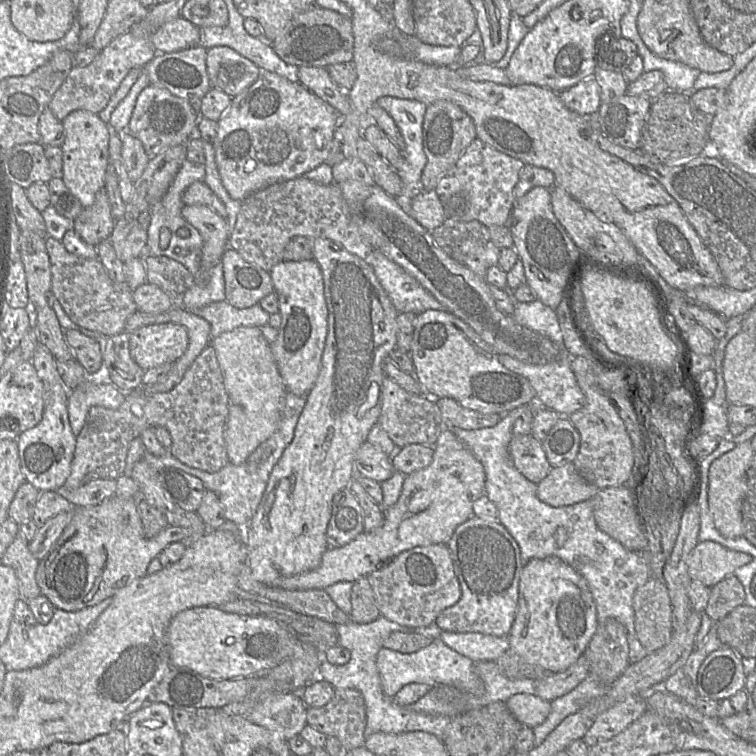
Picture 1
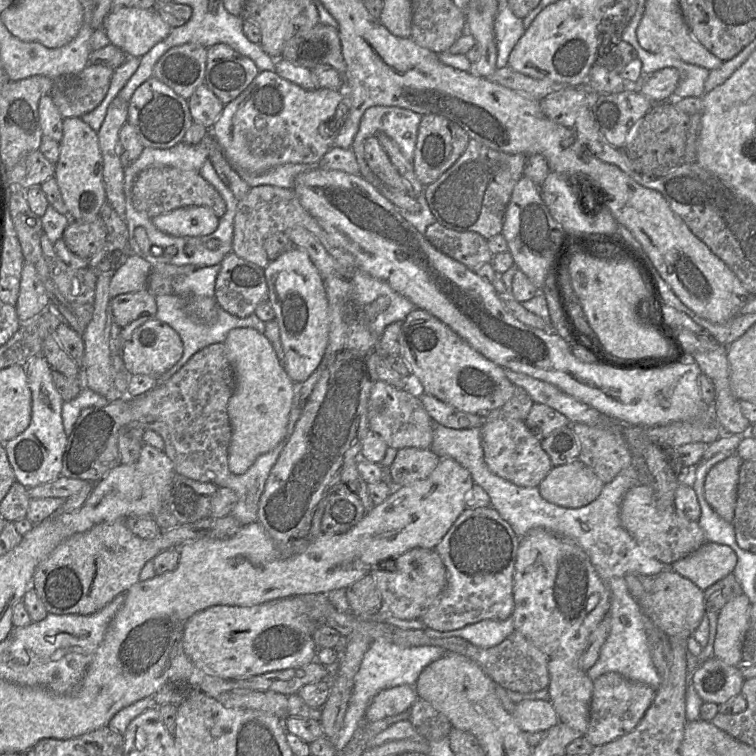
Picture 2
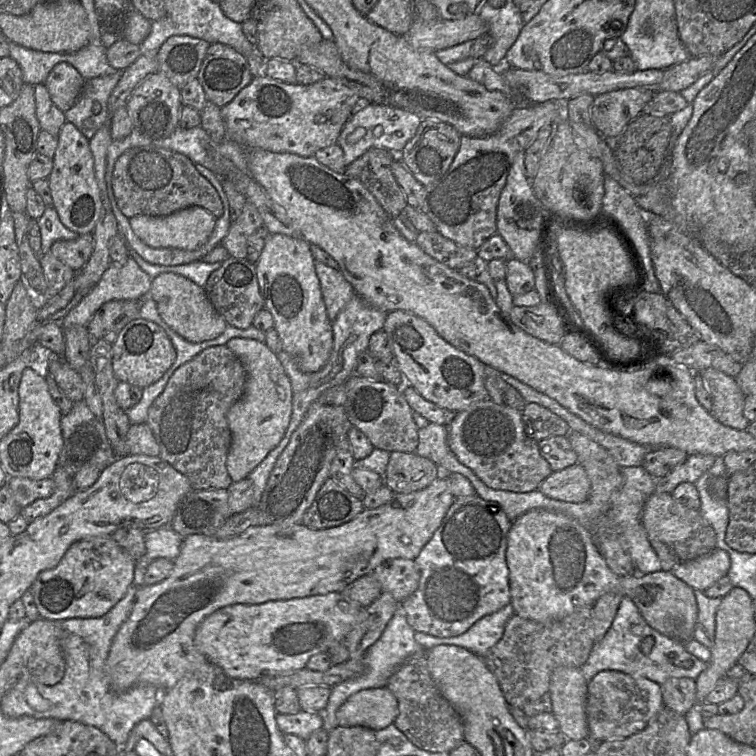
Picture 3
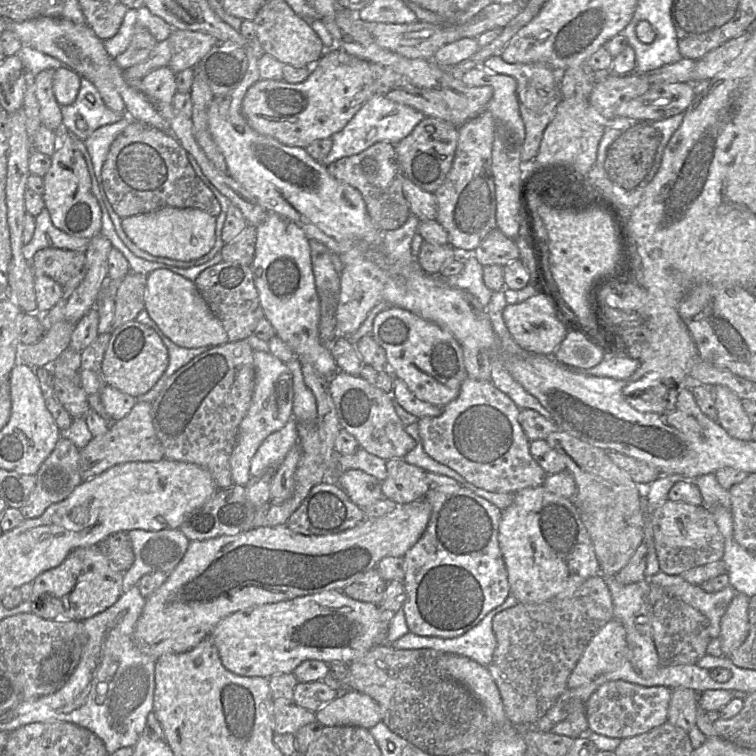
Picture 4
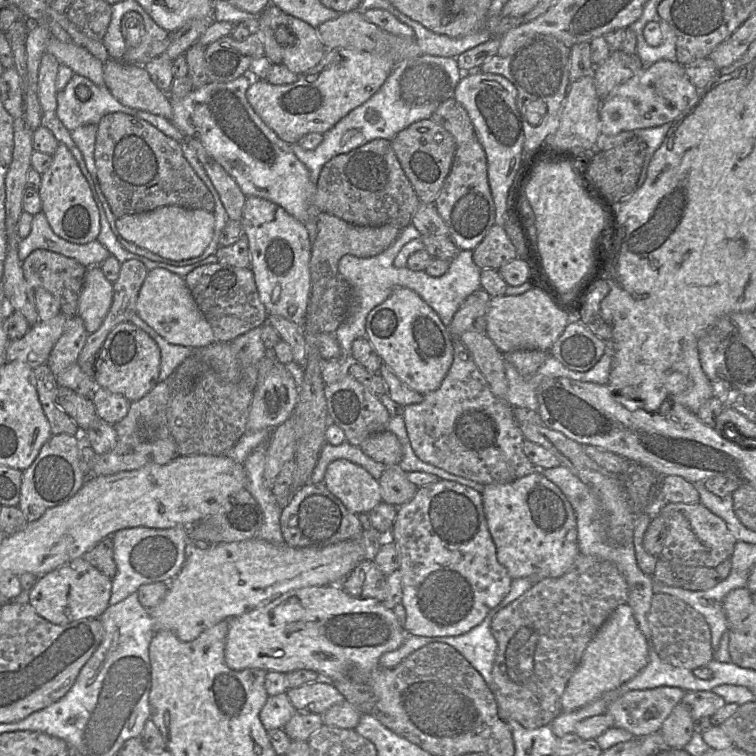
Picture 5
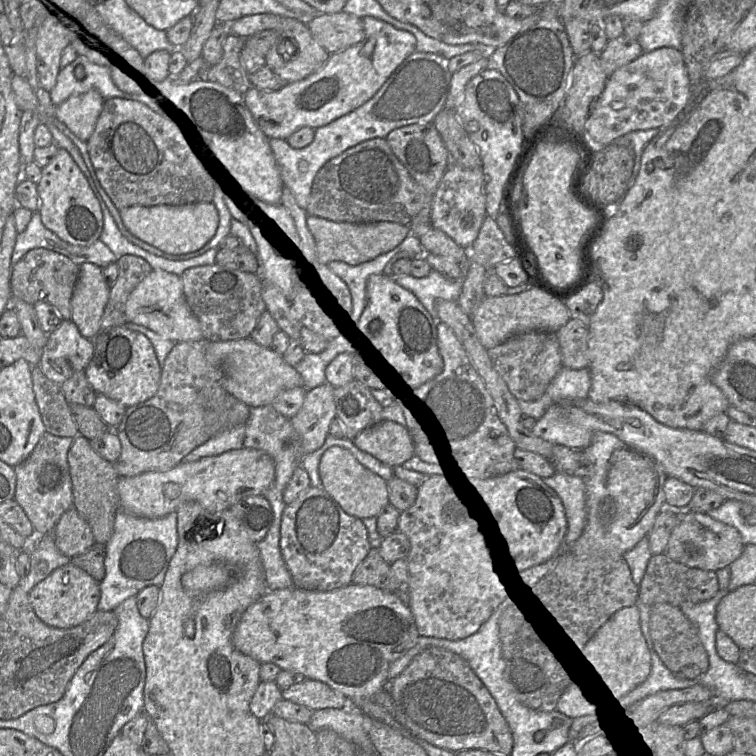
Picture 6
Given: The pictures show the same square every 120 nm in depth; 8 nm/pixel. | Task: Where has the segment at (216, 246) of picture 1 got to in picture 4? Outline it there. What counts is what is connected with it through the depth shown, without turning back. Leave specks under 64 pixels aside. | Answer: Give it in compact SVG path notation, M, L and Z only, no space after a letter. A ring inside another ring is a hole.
M164 207L149 213L122 218L127 236L151 255L191 261L206 255L215 243L216 217L197 208Z

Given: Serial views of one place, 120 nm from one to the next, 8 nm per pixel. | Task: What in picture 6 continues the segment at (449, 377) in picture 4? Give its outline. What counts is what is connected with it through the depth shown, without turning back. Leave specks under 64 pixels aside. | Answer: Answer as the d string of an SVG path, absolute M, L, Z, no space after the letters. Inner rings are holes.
M371 275L366 285L366 303L360 317L362 346L384 363L405 383L418 384L434 379L443 370L437 346L437 322L417 297L390 276Z

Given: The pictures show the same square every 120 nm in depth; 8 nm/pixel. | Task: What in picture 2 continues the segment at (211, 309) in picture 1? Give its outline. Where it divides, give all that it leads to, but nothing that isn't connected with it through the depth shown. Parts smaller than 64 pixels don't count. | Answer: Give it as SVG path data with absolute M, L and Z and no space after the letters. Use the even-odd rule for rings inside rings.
M176 294L156 296L157 313L155 319L165 322L169 326L171 326L180 335L184 346L184 351L181 359L166 373L157 377L157 385L164 383L172 376L174 376L177 372L179 372L188 362L188 360L200 350L211 344L221 342L223 343L226 340L229 331L231 331L232 329L251 327L256 329L260 333L265 332L266 323L259 319L255 313L249 315L248 317L240 318L228 313L227 311L219 307L219 305L216 322L212 325L203 324L199 321L194 320L190 315L188 299L189 297L181 297Z

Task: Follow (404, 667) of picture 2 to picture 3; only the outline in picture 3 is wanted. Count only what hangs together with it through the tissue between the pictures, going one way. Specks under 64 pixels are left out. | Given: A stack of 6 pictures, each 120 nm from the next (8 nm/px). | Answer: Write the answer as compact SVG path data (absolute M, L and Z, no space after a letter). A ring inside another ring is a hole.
M401 607L397 610L381 637L372 645L364 655L365 670L353 679L344 681L331 687L326 708L322 711L323 727L328 733L337 727L336 712L338 708L354 693L363 689L386 687L389 678L411 656L423 649L415 639L415 631L409 625Z

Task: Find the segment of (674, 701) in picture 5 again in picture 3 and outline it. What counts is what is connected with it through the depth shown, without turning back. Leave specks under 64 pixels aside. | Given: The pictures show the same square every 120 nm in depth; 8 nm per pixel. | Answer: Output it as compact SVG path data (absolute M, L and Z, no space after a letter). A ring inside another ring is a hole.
M604 670L588 683L586 720L589 737L598 742L629 737L642 731L663 708L661 685L641 676Z

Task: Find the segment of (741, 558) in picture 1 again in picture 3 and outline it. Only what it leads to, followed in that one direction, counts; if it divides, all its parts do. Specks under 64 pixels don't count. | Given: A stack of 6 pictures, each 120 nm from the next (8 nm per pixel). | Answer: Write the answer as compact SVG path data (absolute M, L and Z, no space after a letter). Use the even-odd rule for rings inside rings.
M719 548L677 565L671 572L694 590L705 591L726 576L731 566L729 554Z

